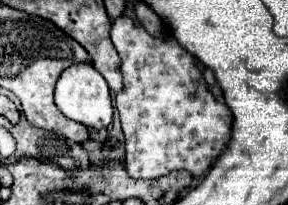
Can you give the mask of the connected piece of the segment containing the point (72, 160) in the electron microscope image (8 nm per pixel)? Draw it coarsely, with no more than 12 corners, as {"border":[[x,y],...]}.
{"border":[[17,122],[17,158],[33,156],[69,172],[87,170],[81,144]]}

